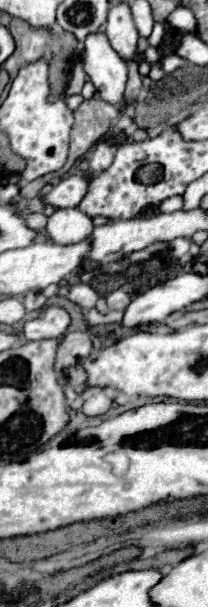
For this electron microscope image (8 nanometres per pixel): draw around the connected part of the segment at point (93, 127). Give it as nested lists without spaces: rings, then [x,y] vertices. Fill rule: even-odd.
[[[92,97],[88,101],[82,101],[82,105],[74,111],[74,127],[70,133],[70,153],[68,153],[68,161],[64,165],[62,171],[58,173],[66,173],[74,167],[74,163],[86,155],[94,143],[110,129],[110,125],[118,119],[118,115],[122,113],[122,107],[112,105],[100,97]]]

